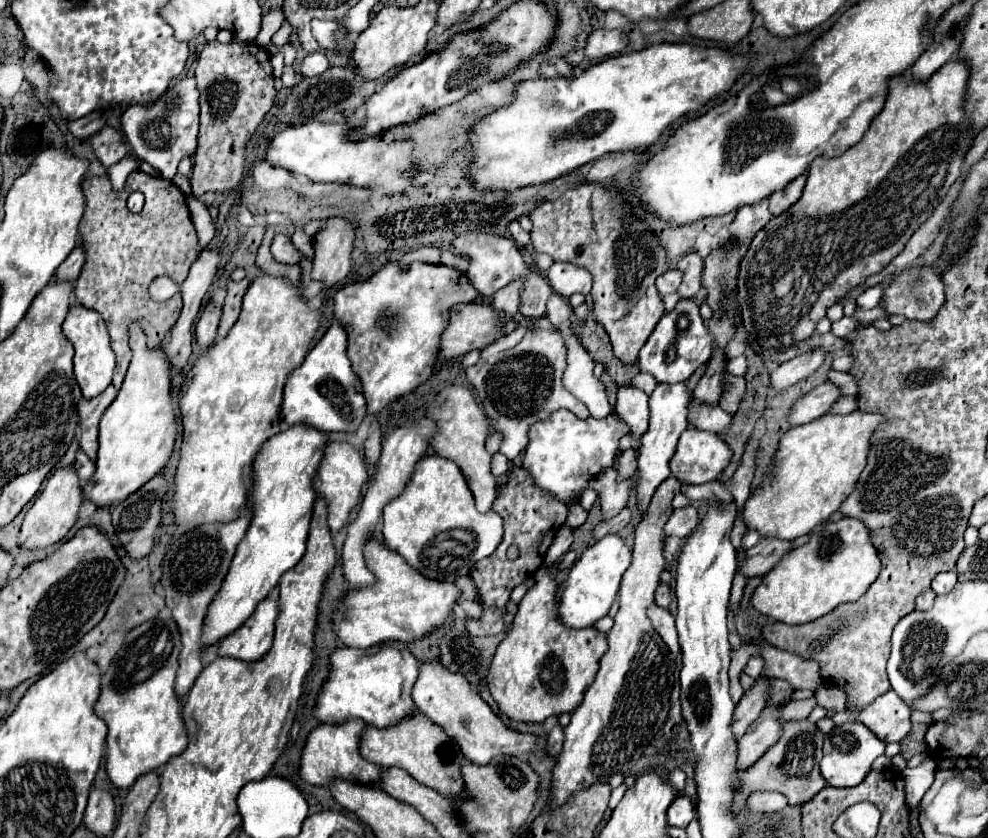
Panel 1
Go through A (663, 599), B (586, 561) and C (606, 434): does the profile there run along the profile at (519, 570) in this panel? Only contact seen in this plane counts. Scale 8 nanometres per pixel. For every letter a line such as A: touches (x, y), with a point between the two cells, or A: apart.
A: apart
B: apart
C: touches (543, 489)

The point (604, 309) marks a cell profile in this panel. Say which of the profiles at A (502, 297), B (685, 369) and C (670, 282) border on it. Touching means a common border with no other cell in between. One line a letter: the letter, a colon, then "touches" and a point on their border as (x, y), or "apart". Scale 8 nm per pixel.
A: apart
B: touches (649, 336)
C: touches (655, 281)

